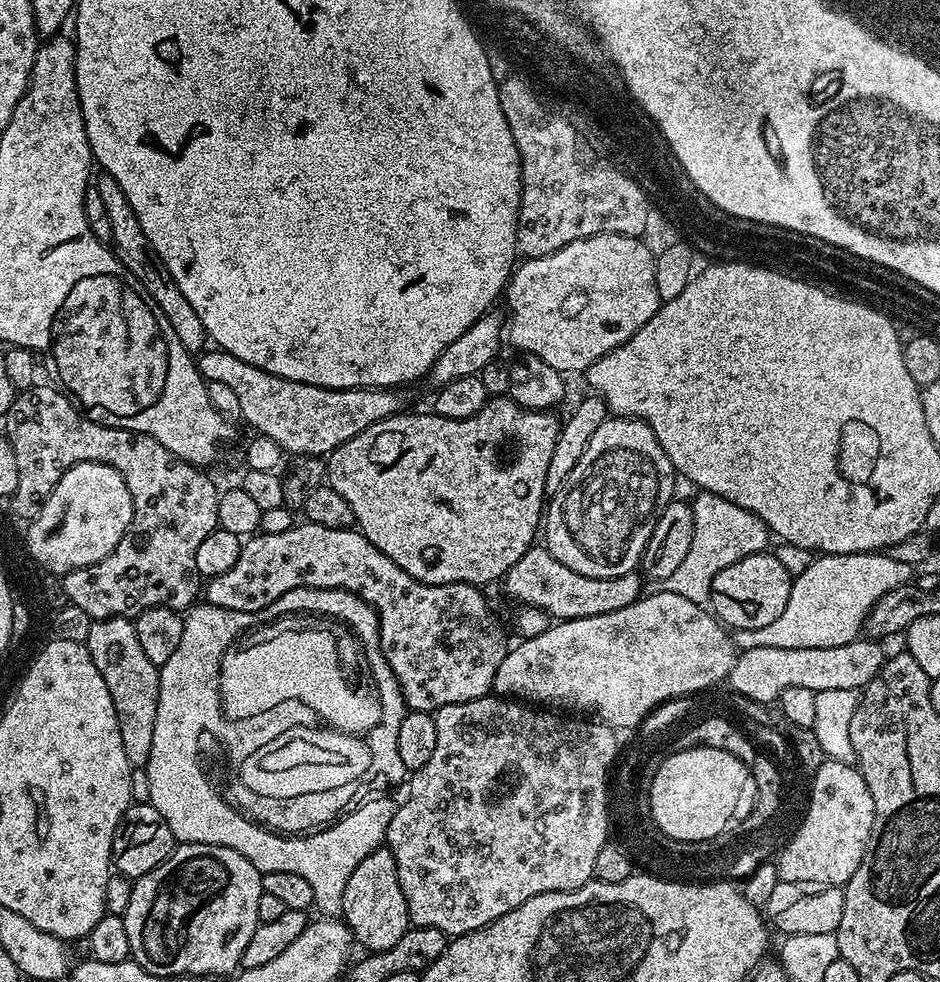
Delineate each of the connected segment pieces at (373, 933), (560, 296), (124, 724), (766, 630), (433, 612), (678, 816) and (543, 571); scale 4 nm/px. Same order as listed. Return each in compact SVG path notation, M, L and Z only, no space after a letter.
M387 846L366 854L366 858L358 862L354 874L350 874L350 882L346 882L346 890L342 894L342 919L352 931L355 943L359 947L361 944L368 952L390 950L390 946L398 943L398 938L408 932L410 921L406 898L398 882L394 854Z
M594 234L590 238L582 238L578 242L570 242L566 246L562 246L562 250L552 252L548 256L533 256L521 259L515 265L512 277L508 279L508 287L506 289L506 300L508 296L508 316L506 315L507 339L509 336L512 339L513 346L520 348L516 350L523 350L527 355L542 358L542 362L546 362L546 366L550 366L562 374L569 374L568 372L587 373L588 367L594 362L598 362L598 358L602 358L606 354L610 354L618 346L622 346L639 328L646 326L646 322L650 322L650 318L654 318L654 314L660 309L662 301L658 294L658 282L654 282L656 256L654 252L651 252L643 244L644 242L639 236Z
M127 616L93 620L87 645L90 658L94 658L94 666L98 666L98 674L102 674L102 682L106 682L106 690L110 690L110 698L114 698L114 714L118 714L118 730L122 730L122 750L126 750L126 758L133 769L144 768L150 758L150 746L154 746L154 718L158 710L160 669L146 658L146 653L138 642L134 623Z
M849 550L838 554L820 554L802 570L802 574L794 577L790 599L786 601L786 610L770 622L770 626L762 626L758 630L739 630L731 633L733 644L737 649L752 647L834 647L850 643L861 635L865 620L875 604L888 591L907 585L913 579L913 565L898 562L898 558L890 558L884 550Z
M296 522L283 534L260 532L243 541L238 562L234 562L226 574L211 577L203 585L202 596L207 603L222 610L257 612L295 588L345 588L371 604L380 620L380 649L394 678L400 683L405 705L414 712L434 714L442 706L489 695L494 674L498 674L498 666L502 666L502 658L510 647L503 626L496 621L487 598L477 585L423 584L418 578L406 574L402 566L390 562L378 546L352 528L330 530L326 526Z
M691 748L674 754L674 759L661 768L653 789L653 808L656 819L660 821L660 829L672 834L672 839L704 840L712 839L723 833L728 823L733 823L734 806L737 805L738 794L743 782L750 775L749 769L734 754L726 754L726 750L713 748Z
M533 546L529 548L514 566L502 578L502 585L508 591L508 596L512 600L517 600L517 605L525 608L537 608L542 610L553 621L577 620L578 618L594 618L598 614L614 614L614 610L622 610L622 606L630 606L634 601L640 599L642 589L640 589L642 576L639 571L618 574L618 578L590 578L578 574L578 570L570 570L570 566L562 566L558 558L554 558L548 553L547 547Z

